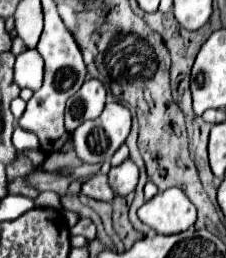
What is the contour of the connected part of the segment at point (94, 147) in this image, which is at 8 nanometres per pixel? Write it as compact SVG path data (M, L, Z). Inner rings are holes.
M109 101L101 117L81 123L73 133L73 147L83 163L103 163L125 143L131 131L131 113L121 103Z

